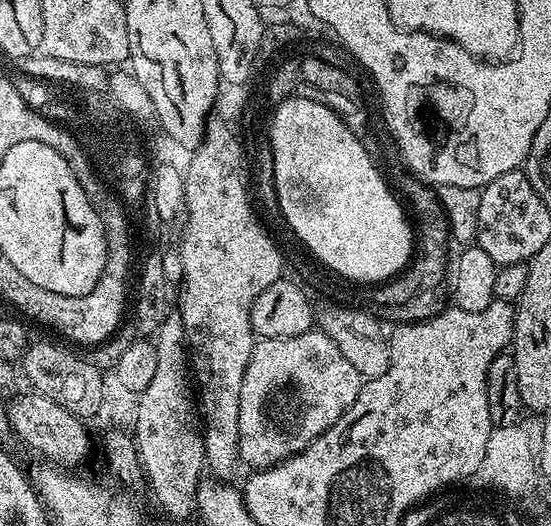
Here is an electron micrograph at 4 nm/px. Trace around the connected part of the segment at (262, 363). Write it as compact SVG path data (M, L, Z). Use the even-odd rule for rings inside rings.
M311 329L287 339L259 338L254 344L254 356L244 373L240 393L239 460L247 463L250 469L265 469L276 467L294 455L301 455L354 404L363 382L362 375L356 373L348 357L344 357L344 353L340 353L340 349L336 349L321 330Z

